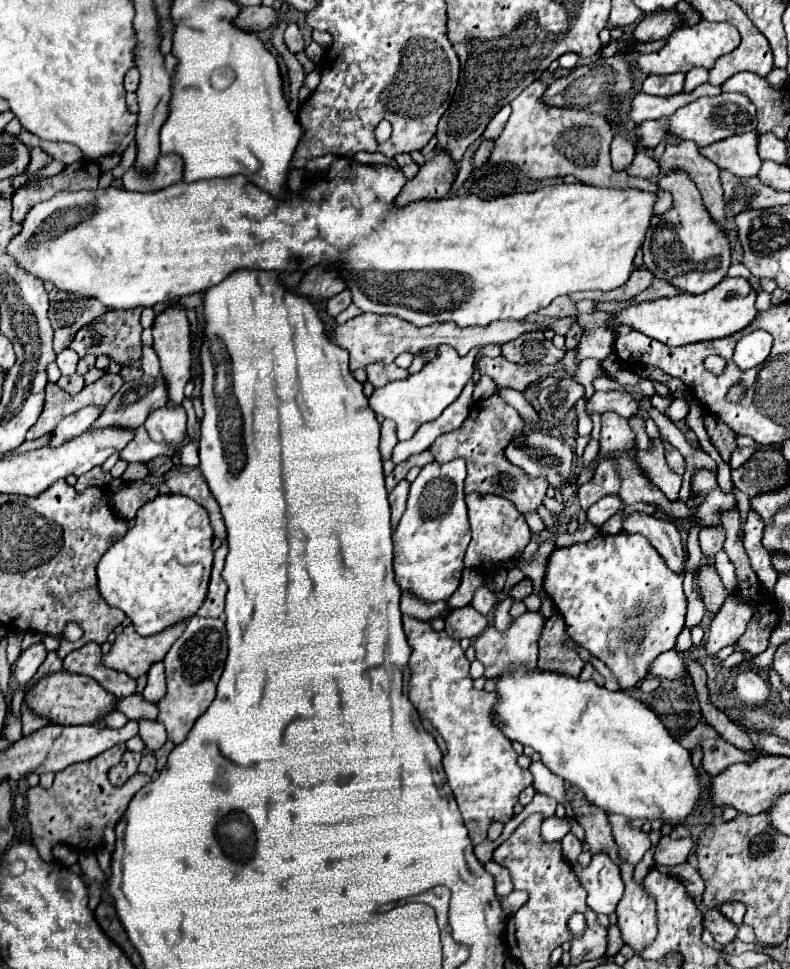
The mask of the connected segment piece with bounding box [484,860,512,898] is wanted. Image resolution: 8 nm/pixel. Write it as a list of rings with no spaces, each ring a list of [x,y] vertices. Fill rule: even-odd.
[[[490,860],[490,862],[484,864],[484,868],[486,868],[486,872],[490,872],[494,876],[494,890],[496,890],[498,898],[502,898],[502,896],[506,896],[506,894],[512,892],[510,874],[508,874],[508,870],[504,866],[500,866],[500,864],[496,864],[496,862]]]

